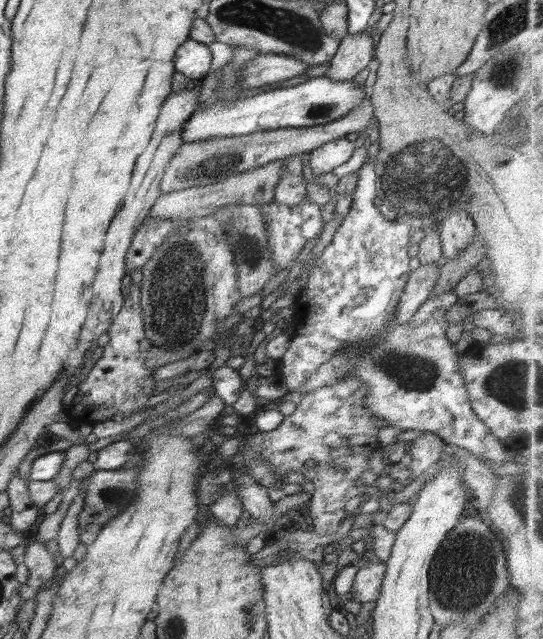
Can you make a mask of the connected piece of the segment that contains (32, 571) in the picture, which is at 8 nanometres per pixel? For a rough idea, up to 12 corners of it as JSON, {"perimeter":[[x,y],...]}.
{"perimeter":[[31,540],[23,566],[26,585],[37,592],[57,569],[45,543]]}

